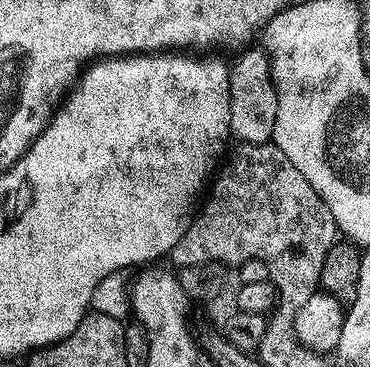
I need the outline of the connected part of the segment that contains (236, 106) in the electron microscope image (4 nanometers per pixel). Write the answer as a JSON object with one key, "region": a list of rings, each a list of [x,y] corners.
{"region":[[[264,48],[245,49],[237,62],[229,65],[230,134],[243,145],[268,145],[275,131],[277,85],[273,81],[273,64]]]}

